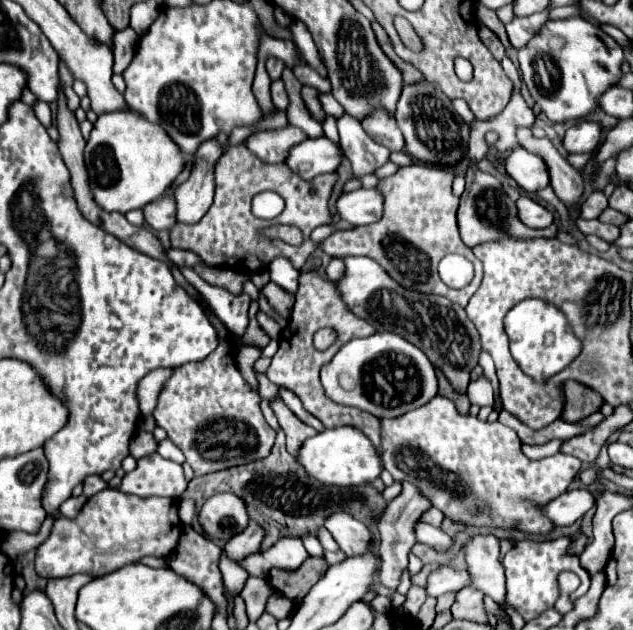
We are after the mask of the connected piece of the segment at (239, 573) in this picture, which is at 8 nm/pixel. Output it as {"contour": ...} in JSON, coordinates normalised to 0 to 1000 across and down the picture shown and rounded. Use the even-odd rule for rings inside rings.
{"contour":[[[349,876],[349,889],[346,889],[346,905],[349,905],[349,914],[352,914],[352,924],[359,927],[359,937],[368,943],[368,946],[374,946],[378,943],[378,937],[384,933],[384,921],[390,921],[390,908],[378,898],[378,895],[371,895],[371,892],[365,892],[359,883],[355,883],[355,876]]]}

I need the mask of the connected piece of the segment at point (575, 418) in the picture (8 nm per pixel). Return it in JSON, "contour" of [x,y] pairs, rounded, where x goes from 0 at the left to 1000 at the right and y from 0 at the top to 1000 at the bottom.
{"contour":[[[912,603],[893,606],[893,629],[896,629],[893,651],[889,651],[893,670],[915,670],[930,657],[946,654],[953,644],[946,622],[937,622],[930,613]]]}

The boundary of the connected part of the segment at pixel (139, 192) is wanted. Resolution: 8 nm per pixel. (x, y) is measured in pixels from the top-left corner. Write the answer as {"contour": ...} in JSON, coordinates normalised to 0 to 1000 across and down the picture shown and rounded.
{"contour":[[[182,175],[160,181],[150,194],[150,203],[144,210],[144,219],[134,235],[134,260],[141,273],[141,292],[150,311],[150,321],[166,330],[169,337],[204,337],[213,330],[226,330],[232,321],[242,321],[258,311],[264,295],[286,276],[292,267],[292,248],[283,238],[283,232],[273,225],[267,213],[251,197],[239,197],[223,181],[210,175]]]}

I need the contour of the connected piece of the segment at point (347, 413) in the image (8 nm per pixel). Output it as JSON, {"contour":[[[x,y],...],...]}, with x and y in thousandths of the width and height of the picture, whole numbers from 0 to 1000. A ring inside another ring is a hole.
{"contour":[[[498,429],[488,432],[476,432],[472,438],[472,460],[466,467],[466,483],[463,483],[463,495],[460,495],[460,508],[453,514],[453,521],[447,521],[444,537],[441,537],[441,556],[431,565],[431,575],[422,587],[422,600],[438,610],[441,616],[453,616],[460,622],[469,625],[469,632],[479,638],[479,644],[498,660],[504,663],[513,679],[529,679],[529,676],[564,676],[596,711],[599,711],[599,698],[602,698],[602,667],[592,663],[583,654],[573,654],[567,648],[555,648],[555,644],[539,644],[529,641],[526,635],[520,635],[513,629],[513,619],[504,606],[504,587],[513,575],[520,575],[520,568],[526,568],[526,562],[548,546],[558,537],[575,537],[592,530],[594,524],[589,517],[564,505],[558,495],[551,495],[548,483],[539,476],[529,448],[504,438]],[[504,521],[526,521],[532,524],[532,540],[526,549],[520,549],[513,559],[504,559],[494,552],[494,530]]]}

